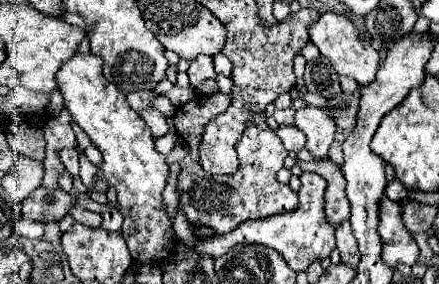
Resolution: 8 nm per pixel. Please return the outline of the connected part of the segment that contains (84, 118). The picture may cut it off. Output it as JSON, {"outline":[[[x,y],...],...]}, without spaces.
{"outline":[[[76,53],[60,71],[58,87],[64,105],[72,119],[86,131],[90,141],[102,153],[102,165],[94,177],[94,191],[106,193],[108,187],[116,189],[118,211],[124,217],[122,235],[126,239],[132,259],[140,265],[160,265],[176,249],[178,237],[174,235],[168,211],[164,209],[162,191],[168,181],[168,163],[156,151],[150,129],[142,117],[130,109],[126,95],[102,75],[102,59],[96,55]]]}

